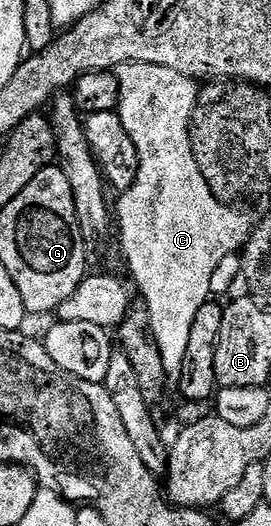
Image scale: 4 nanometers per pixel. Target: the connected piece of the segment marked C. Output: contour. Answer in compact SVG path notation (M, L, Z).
M122 64L117 69L119 78L119 106L118 113L121 122L125 122L125 130L129 130L129 138L137 146L137 158L139 159L139 169L137 178L129 190L125 190L118 197L117 204L117 244L123 247L123 256L127 259L127 268L131 271L131 276L135 279L135 284L139 287L139 292L143 295L142 303L149 310L149 322L153 330L153 338L157 338L157 350L161 350L161 363L165 365L165 374L168 381L177 382L181 378L181 362L185 362L185 349L189 347L189 330L193 330L193 318L197 318L197 310L205 306L212 299L211 283L213 282L213 270L221 266L224 258L236 255L246 245L247 240L253 231L253 219L247 212L235 208L234 203L219 200L209 190L209 182L205 182L205 174L201 174L201 166L197 166L197 158L193 154L191 145L191 111L195 108L195 103L199 100L201 91L200 85L191 77L185 74L177 74L177 70L169 70L165 66L153 66L152 64Z

